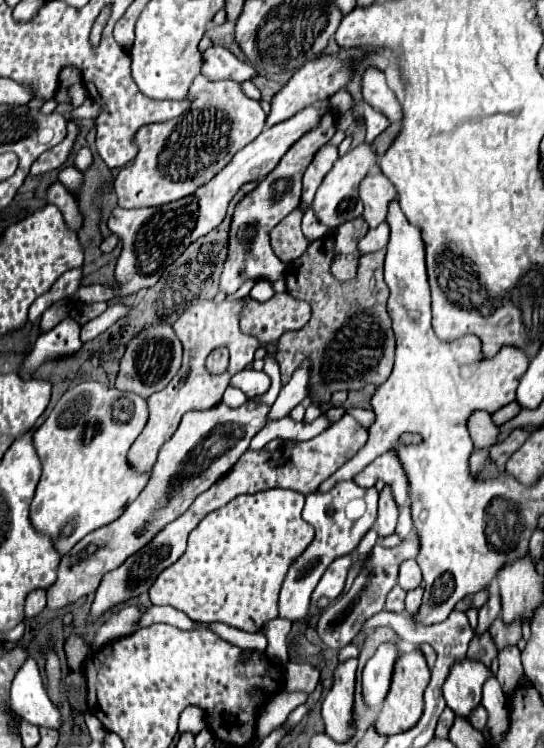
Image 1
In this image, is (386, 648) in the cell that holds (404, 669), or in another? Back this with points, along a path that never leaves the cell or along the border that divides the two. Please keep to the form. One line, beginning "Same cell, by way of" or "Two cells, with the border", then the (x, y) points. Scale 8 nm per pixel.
Two cells, with the border (378, 710), (389, 692), (394, 664), (400, 653)

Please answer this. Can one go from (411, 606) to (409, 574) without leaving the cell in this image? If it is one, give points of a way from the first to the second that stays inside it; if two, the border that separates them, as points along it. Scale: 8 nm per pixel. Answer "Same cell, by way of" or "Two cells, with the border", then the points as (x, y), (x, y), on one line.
Two cells, with the border (406, 592), (410, 591), (412, 588), (417, 588), (418, 586), (423, 585)

